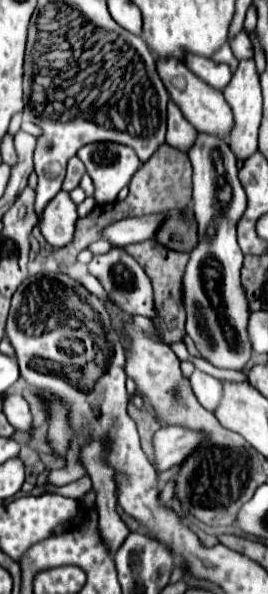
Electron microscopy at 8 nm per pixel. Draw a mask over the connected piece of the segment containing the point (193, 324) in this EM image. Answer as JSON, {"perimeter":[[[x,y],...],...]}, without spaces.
{"perimeter":[[[199,133],[195,149],[189,151],[193,165],[193,213],[199,223],[199,245],[191,251],[183,277],[183,303],[187,311],[187,335],[209,363],[235,369],[249,361],[247,299],[239,281],[243,253],[237,245],[237,221],[245,211],[247,197],[237,179],[237,159],[227,143]]]}

